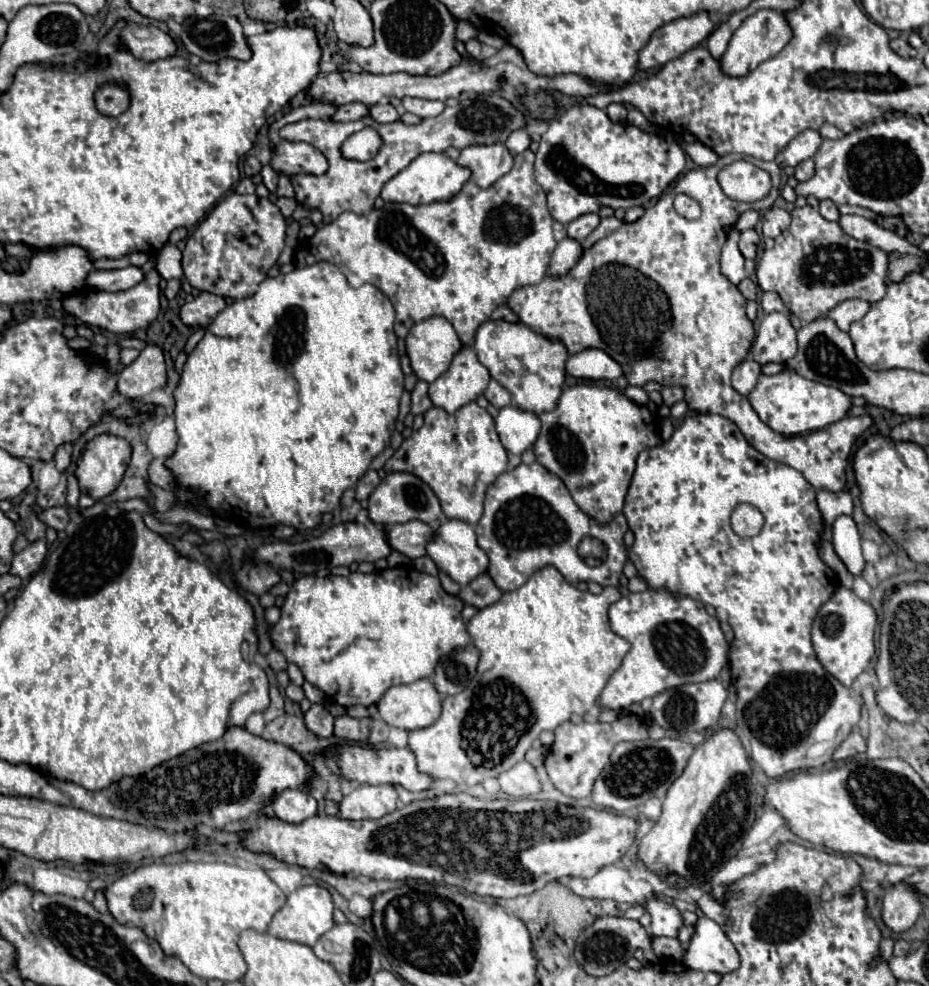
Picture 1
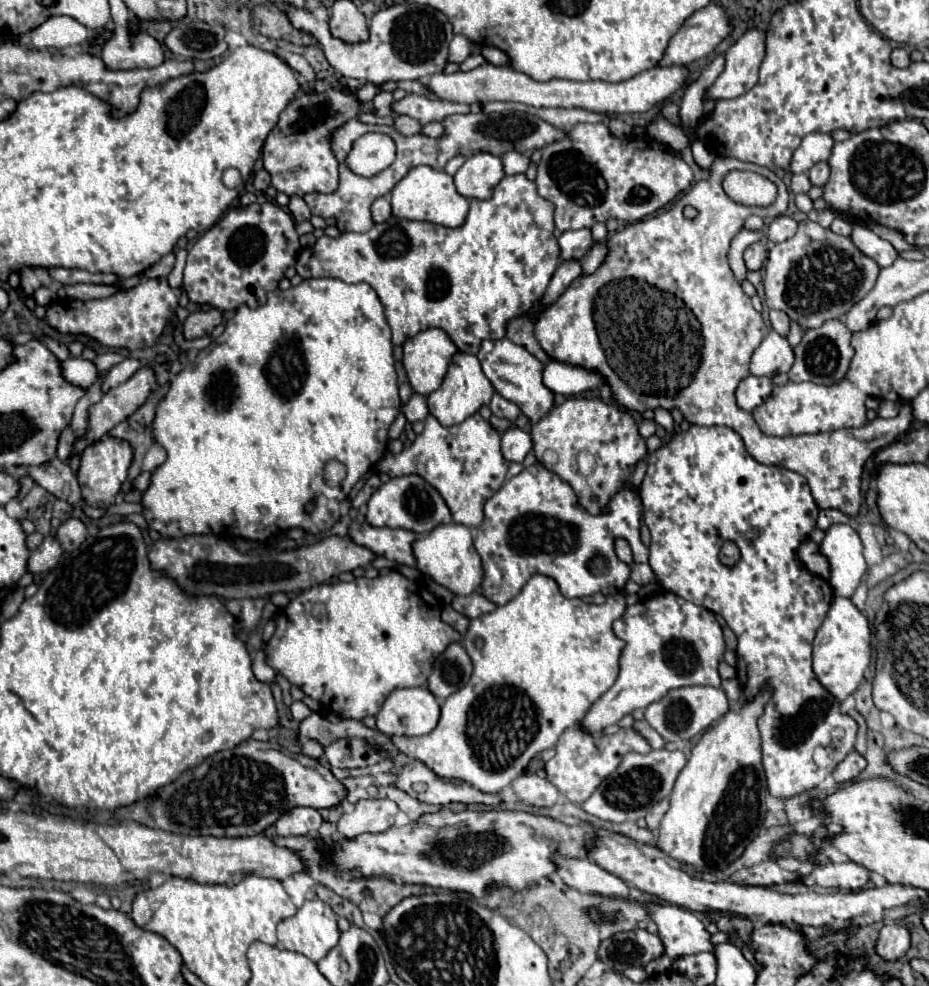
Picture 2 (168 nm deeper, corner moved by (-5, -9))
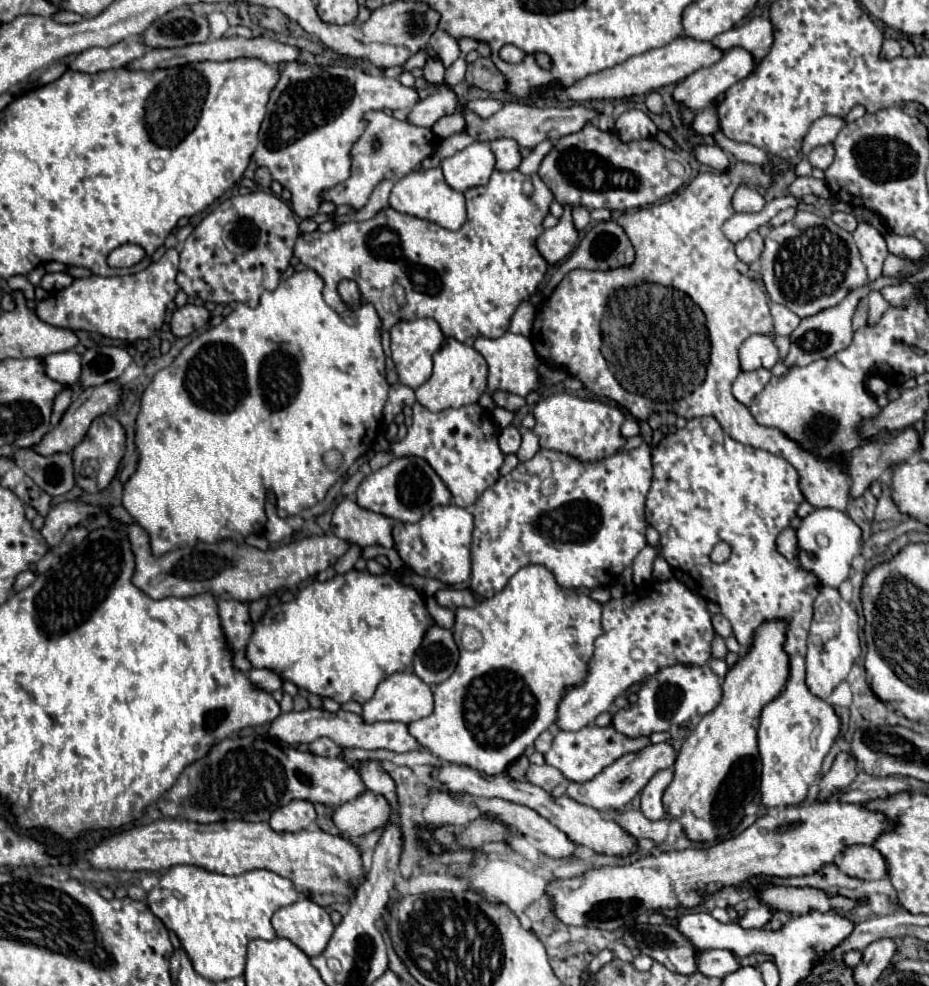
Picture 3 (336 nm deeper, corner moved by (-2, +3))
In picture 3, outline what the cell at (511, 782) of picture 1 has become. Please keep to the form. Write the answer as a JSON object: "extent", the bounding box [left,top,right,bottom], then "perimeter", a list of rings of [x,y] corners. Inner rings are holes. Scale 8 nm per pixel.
{"extent":[527,764,565,792],"perimeter":[[[531,764],[529,770],[527,770],[527,782],[551,792],[557,784],[561,784],[565,780],[565,776],[557,770],[557,768],[551,768],[547,764],[543,766],[537,766],[537,764]]]}

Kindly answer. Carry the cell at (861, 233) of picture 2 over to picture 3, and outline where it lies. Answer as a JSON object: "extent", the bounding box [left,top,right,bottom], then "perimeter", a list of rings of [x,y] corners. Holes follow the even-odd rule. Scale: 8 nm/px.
{"extent":[853,222,889,280],"perimeter":[[[859,222],[857,230],[853,232],[853,238],[855,238],[855,244],[861,252],[861,260],[867,266],[869,280],[879,278],[881,270],[883,270],[883,262],[889,256],[883,236],[871,224]]]}

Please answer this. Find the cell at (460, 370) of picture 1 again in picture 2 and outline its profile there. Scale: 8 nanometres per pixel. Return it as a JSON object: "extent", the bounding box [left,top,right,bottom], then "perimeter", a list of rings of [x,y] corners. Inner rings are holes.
{"extent":[428,352,494,426],"perimeter":[[[458,352],[452,356],[452,362],[448,366],[448,374],[446,374],[442,386],[428,396],[428,410],[432,416],[438,418],[438,422],[442,426],[454,426],[454,424],[460,424],[462,420],[466,420],[468,416],[476,414],[480,410],[480,406],[490,404],[492,394],[494,394],[494,386],[490,384],[490,380],[486,380],[486,376],[480,368],[480,360],[472,354]]]}

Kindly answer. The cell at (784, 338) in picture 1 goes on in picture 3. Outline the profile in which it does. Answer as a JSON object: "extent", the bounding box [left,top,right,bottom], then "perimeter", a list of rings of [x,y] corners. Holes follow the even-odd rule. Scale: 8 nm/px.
{"extent":[739,336,779,370],"perimeter":[[[749,336],[739,348],[739,362],[741,370],[757,370],[767,368],[771,370],[779,362],[779,352],[773,344],[771,336]]]}

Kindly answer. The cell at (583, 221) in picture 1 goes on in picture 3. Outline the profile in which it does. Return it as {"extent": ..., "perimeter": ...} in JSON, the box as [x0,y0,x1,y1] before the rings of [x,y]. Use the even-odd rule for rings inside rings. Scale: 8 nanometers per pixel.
{"extent":[535,205,579,266],"perimeter":[[[565,205],[559,224],[543,230],[543,234],[535,242],[539,254],[547,260],[549,266],[555,266],[561,260],[565,260],[573,252],[579,240],[579,234],[573,228],[572,208],[570,205]]]}

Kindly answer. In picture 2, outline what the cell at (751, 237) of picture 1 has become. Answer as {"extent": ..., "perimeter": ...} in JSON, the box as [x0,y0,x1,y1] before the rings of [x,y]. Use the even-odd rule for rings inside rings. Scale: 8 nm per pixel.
{"extent":[744,242,768,270],"perimeter":[[[754,242],[746,252],[744,252],[744,262],[746,262],[746,268],[748,270],[760,270],[764,260],[768,256],[768,250],[766,246],[762,246],[760,242]]]}

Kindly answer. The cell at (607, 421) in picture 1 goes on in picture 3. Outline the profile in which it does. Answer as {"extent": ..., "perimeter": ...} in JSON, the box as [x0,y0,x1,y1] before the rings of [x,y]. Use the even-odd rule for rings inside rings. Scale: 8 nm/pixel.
{"extent":[533,394,625,462],"perimeter":[[[553,394],[537,402],[533,416],[537,420],[533,432],[539,436],[541,448],[559,450],[581,460],[595,462],[617,454],[625,444],[625,438],[619,434],[619,428],[625,420],[621,410],[597,400],[583,400],[569,394]]]}

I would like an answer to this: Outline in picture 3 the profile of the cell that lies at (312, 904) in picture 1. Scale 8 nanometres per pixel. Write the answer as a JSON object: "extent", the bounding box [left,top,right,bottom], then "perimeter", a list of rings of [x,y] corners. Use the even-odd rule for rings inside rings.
{"extent":[273,898,335,958],"perimeter":[[[299,898],[295,904],[279,908],[273,914],[273,928],[275,928],[275,932],[277,932],[279,938],[291,940],[309,958],[315,958],[315,956],[319,956],[325,950],[325,946],[327,946],[327,942],[329,942],[335,926],[333,926],[333,922],[329,918],[329,912],[325,908],[321,908],[319,904],[311,902],[309,898]]]}

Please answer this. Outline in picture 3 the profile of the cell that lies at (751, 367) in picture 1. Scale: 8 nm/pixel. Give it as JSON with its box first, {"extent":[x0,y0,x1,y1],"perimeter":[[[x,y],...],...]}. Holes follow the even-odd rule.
{"extent":[733,368,771,406],"perimeter":[[[759,368],[759,370],[753,370],[753,372],[741,372],[737,376],[737,380],[733,382],[733,396],[741,404],[749,406],[751,400],[765,388],[769,378],[771,378],[771,372],[765,370],[765,368]]]}

